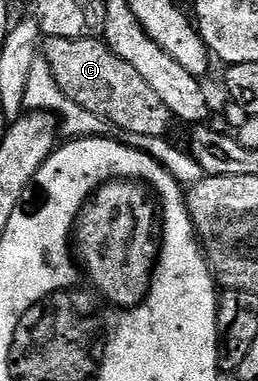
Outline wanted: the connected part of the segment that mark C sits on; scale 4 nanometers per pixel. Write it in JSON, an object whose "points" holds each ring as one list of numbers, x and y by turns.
{"points":[[45,38,43,57,50,65,55,84,87,112,127,132,157,137,169,134,169,125,174,125,175,119,167,104,159,100,159,92,127,60,115,56,101,38]]}

